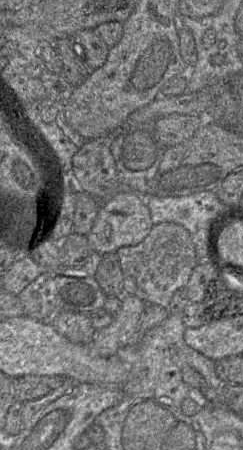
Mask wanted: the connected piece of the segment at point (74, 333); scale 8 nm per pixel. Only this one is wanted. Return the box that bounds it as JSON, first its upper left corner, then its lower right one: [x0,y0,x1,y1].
[51,312,96,345]

